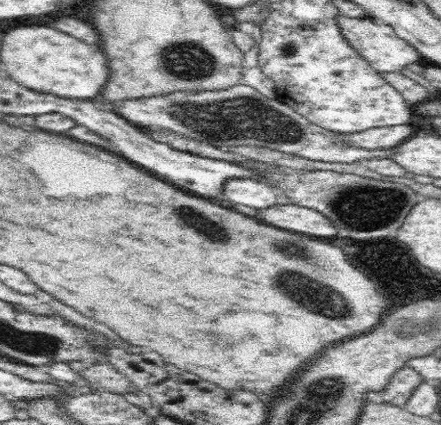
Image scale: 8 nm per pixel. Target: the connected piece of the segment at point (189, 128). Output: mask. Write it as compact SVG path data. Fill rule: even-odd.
M240 82L219 91L171 91L163 95L139 96L111 103L111 112L139 128L158 127L181 133L199 142L224 149L229 146L267 147L315 161L352 163L372 157L391 158L393 149L363 152L335 146L334 132L311 123L276 98L268 98Z

